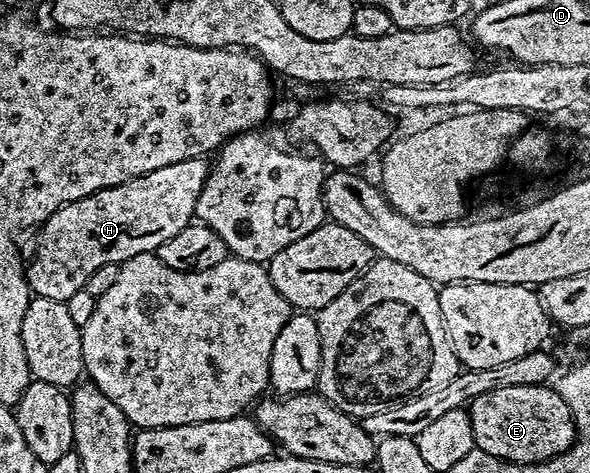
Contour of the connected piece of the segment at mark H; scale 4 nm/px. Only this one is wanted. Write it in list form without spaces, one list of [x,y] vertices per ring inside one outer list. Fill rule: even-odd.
[[[205,157],[183,159],[55,211],[40,226],[41,246],[27,265],[30,290],[38,297],[67,303],[104,264],[120,265],[135,255],[156,251],[159,243],[194,220],[199,191],[203,191],[210,168]]]

